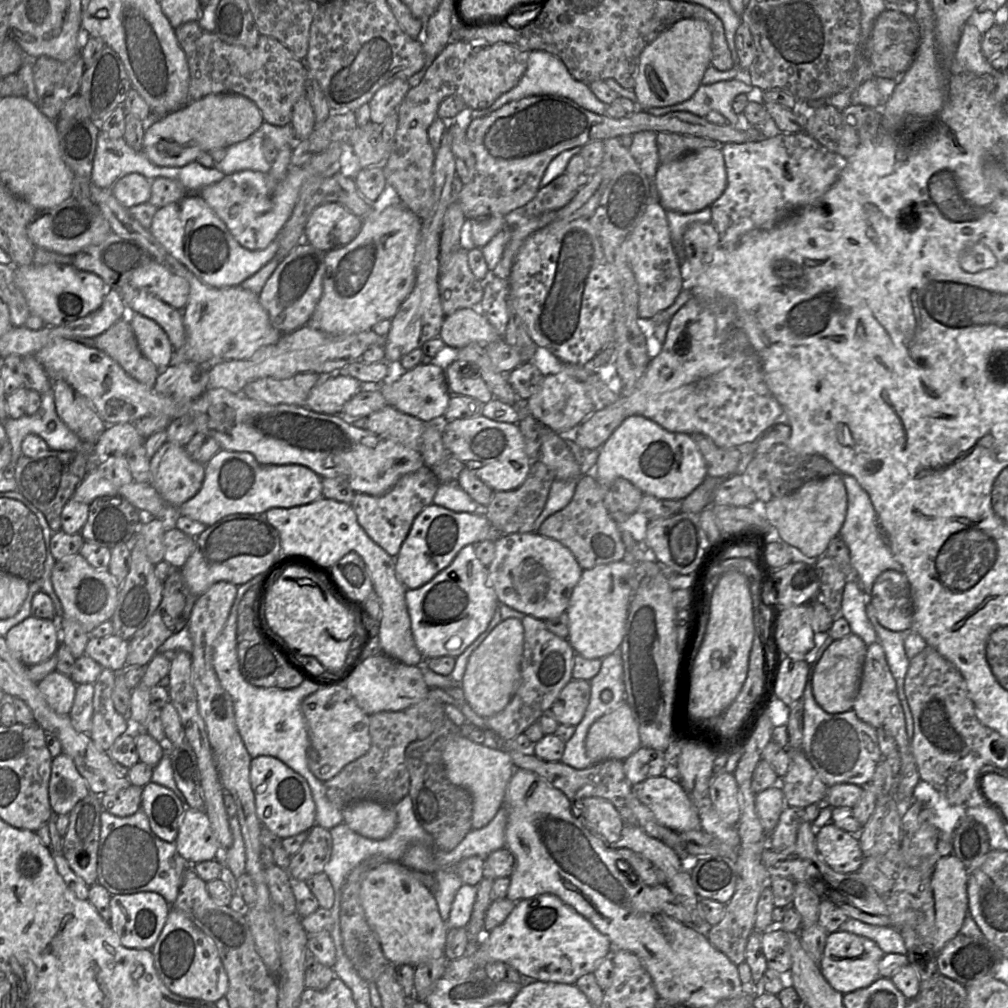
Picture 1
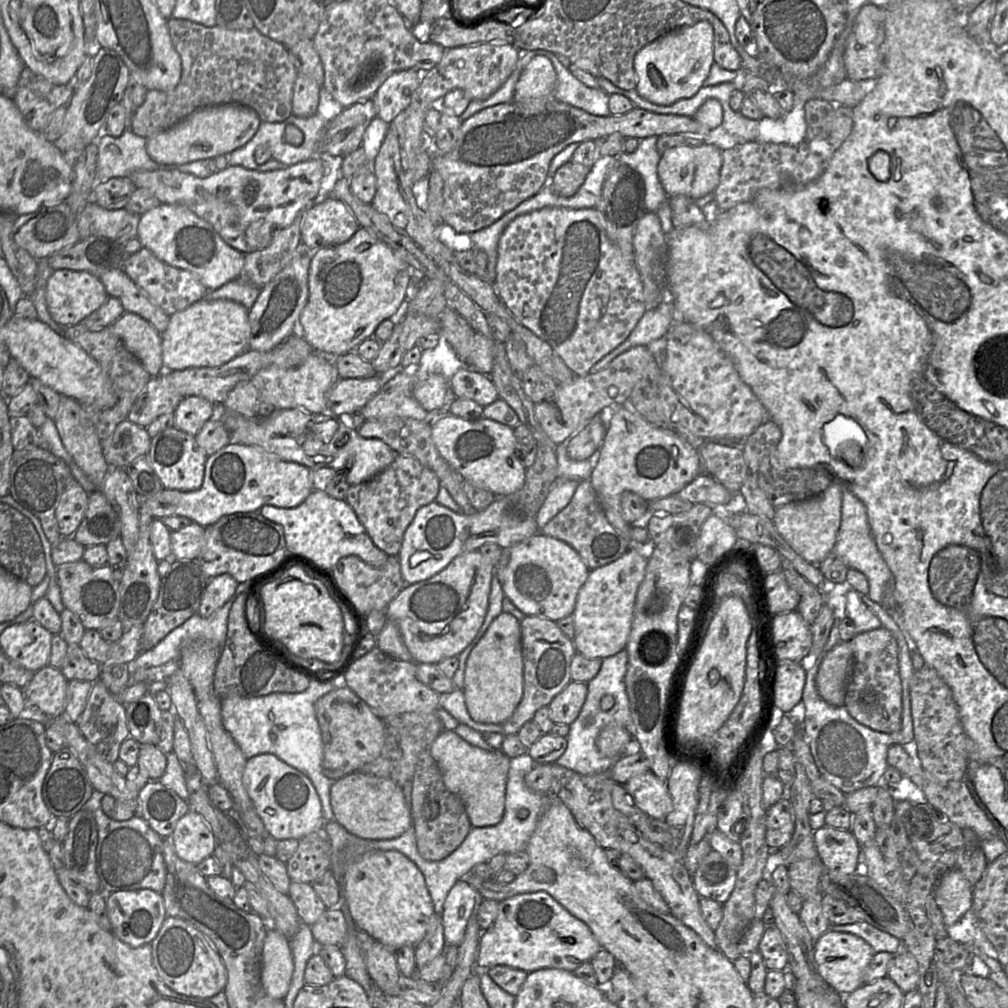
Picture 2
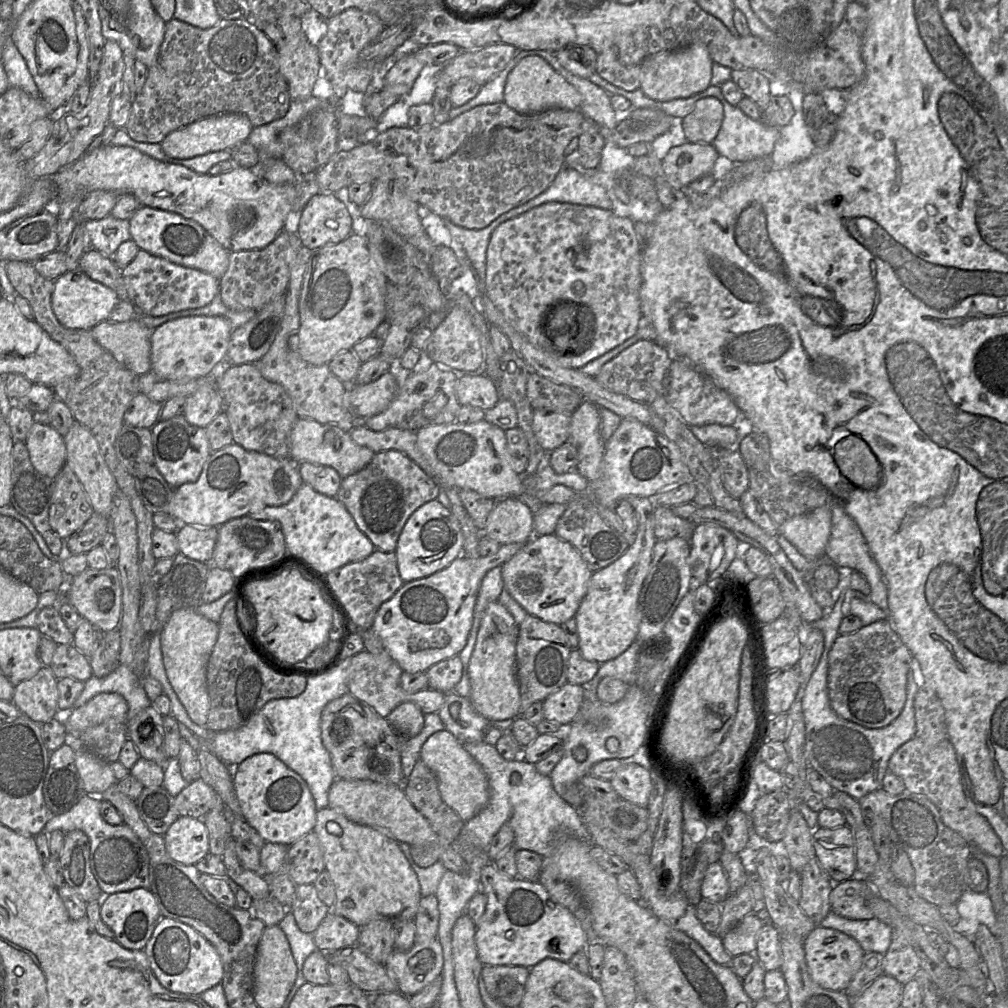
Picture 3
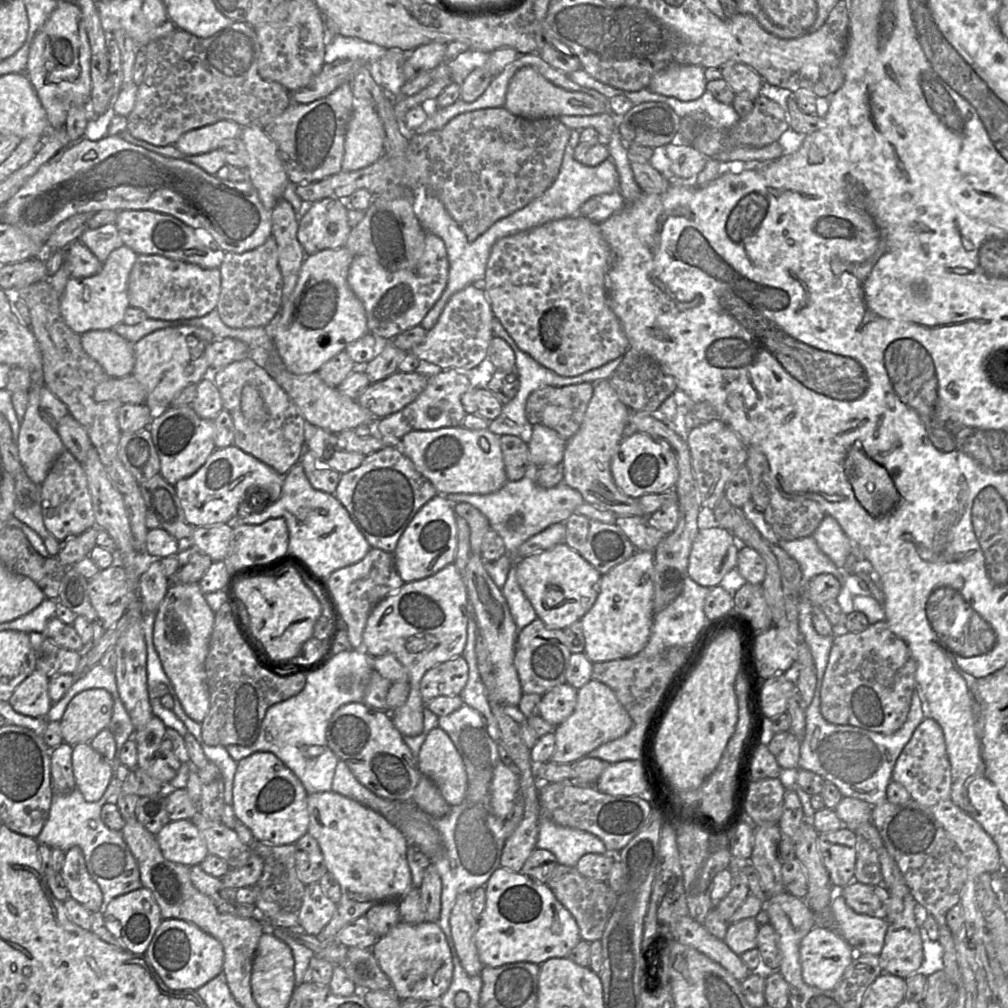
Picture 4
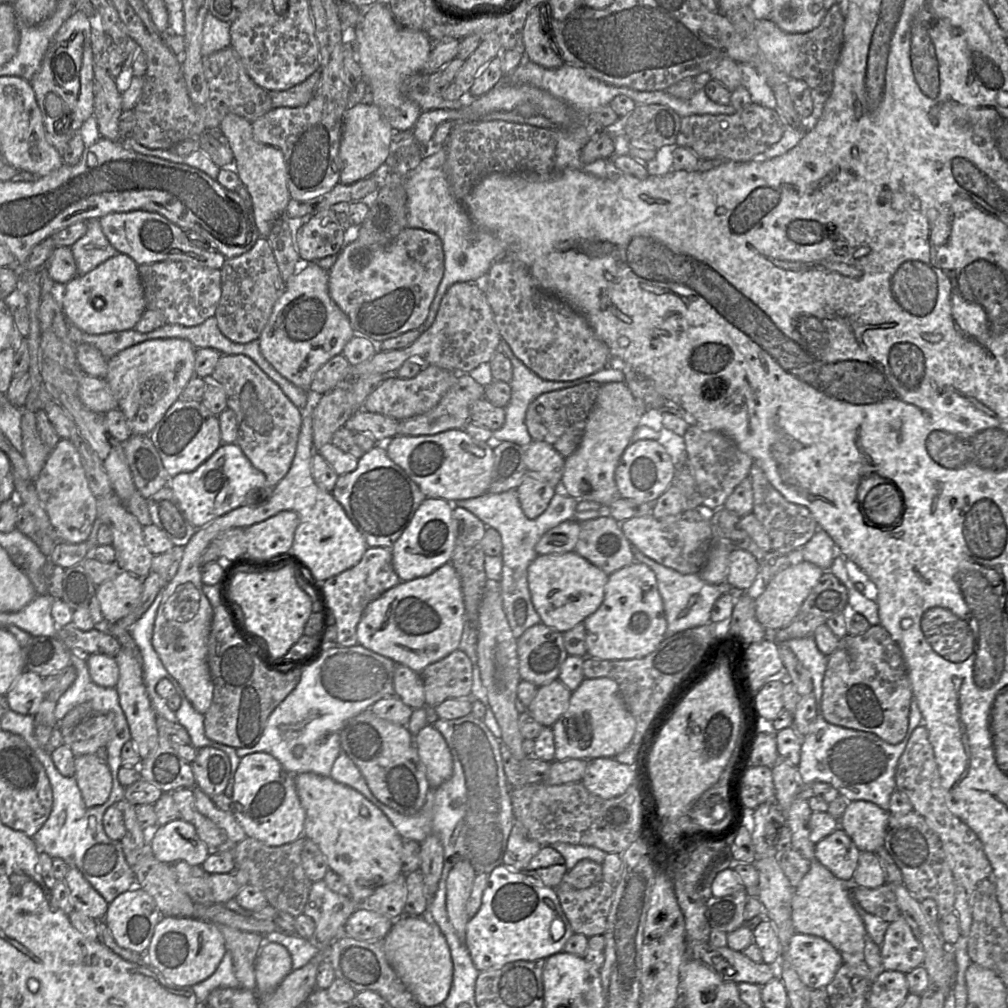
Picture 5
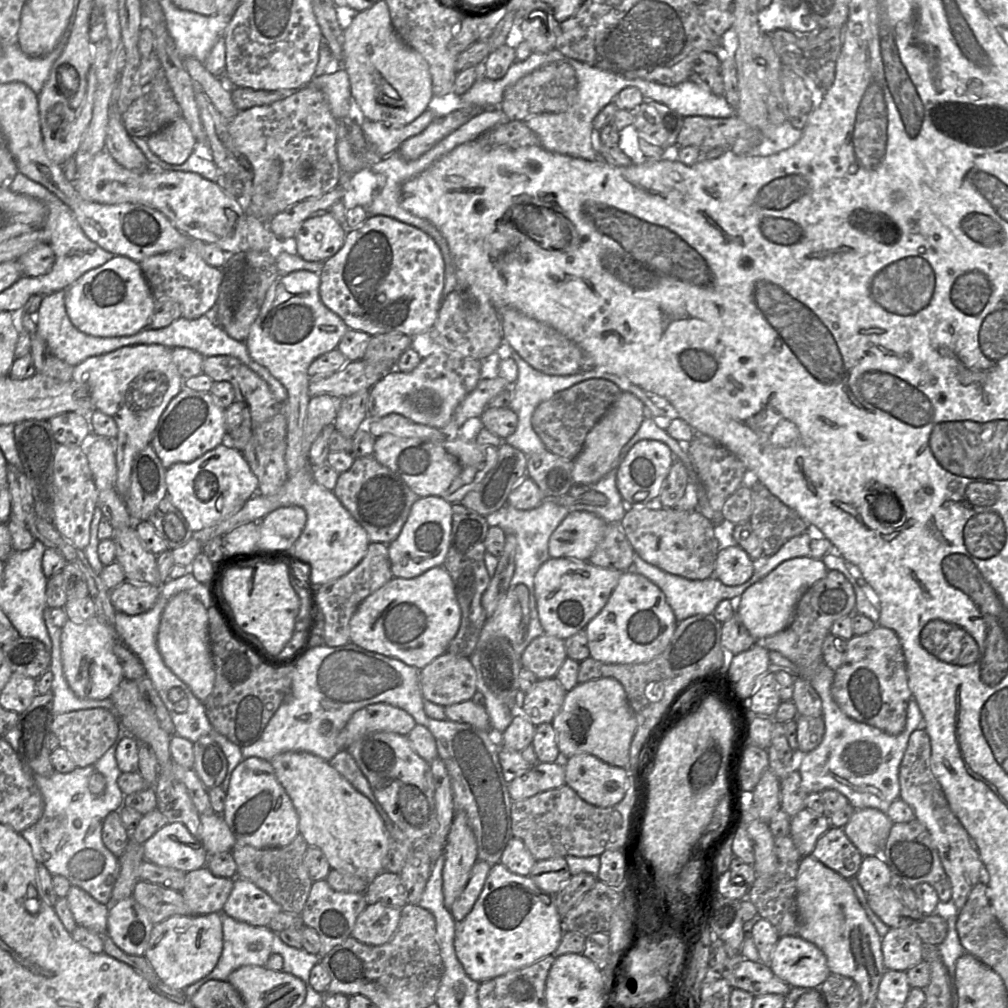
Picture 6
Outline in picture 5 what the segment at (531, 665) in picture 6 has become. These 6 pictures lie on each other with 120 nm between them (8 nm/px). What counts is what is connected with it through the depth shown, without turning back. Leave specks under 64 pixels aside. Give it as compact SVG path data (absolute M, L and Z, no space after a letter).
M542 622L527 629L517 639L517 653L521 680L537 687L557 680L568 657L563 633Z

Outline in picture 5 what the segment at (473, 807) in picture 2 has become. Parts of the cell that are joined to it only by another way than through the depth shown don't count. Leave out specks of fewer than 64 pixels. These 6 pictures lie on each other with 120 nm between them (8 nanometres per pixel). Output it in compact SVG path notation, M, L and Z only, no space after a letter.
M431 724L414 737L417 753L424 765L430 788L436 789L453 773L453 758L442 734Z

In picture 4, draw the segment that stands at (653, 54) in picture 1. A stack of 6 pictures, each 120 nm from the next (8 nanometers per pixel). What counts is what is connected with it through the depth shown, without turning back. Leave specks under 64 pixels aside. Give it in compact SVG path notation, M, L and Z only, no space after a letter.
M672 65L656 73L647 89L681 101L695 100L706 91L704 69L698 65Z

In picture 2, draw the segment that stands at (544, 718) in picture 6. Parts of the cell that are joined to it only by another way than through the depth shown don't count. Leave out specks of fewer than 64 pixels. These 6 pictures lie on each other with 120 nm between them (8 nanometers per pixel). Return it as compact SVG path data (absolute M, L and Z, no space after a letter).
M571 681L548 706L555 724L571 725L578 717L587 696L587 683Z

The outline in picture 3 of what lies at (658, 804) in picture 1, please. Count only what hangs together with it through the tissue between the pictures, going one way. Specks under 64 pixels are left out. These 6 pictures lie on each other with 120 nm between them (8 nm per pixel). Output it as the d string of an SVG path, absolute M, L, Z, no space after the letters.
M625 764L609 782L621 799L647 808L653 785L651 772L644 765Z

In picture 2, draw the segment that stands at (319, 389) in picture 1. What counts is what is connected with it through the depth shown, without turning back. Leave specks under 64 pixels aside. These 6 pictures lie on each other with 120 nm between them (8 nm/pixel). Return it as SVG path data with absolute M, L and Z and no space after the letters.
M380 377L339 378L327 394L328 412L335 416L358 413L383 386Z

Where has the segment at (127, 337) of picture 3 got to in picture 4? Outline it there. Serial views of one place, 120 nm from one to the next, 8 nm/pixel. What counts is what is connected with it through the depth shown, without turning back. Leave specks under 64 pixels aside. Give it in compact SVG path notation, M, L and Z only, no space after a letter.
M92 330L81 335L85 352L97 361L111 378L130 376L134 364L133 344L110 330Z

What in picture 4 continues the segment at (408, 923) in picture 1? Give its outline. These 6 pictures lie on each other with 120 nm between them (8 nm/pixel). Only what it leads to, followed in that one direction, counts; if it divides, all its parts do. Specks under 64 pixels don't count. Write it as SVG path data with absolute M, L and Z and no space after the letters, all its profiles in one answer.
M334 791L307 796L309 826L307 833L318 843L327 872L338 881L341 898L336 911L318 938L337 943L342 928L379 904L399 903L413 887L407 861L408 842L383 815Z

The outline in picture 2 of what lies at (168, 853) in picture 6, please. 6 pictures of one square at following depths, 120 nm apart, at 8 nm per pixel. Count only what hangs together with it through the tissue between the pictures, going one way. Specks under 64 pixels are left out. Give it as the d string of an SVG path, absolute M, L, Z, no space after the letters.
M193 810L178 820L170 838L177 856L196 865L212 856L217 845L207 823Z

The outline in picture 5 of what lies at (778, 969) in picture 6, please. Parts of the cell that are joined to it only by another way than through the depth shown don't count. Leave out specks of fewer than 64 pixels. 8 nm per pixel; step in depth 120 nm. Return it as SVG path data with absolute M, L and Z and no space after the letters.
M795 933L785 957L809 989L824 989L843 964L840 953L821 937Z

